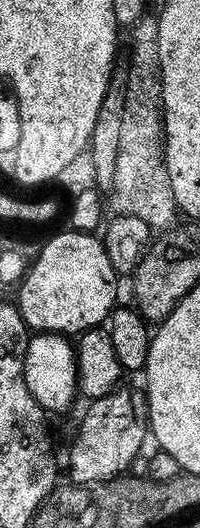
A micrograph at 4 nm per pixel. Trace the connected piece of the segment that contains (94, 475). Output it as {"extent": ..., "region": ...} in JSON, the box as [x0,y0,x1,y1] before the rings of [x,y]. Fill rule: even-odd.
{"extent":[69,390,147,484],"region":[[[122,390],[108,392],[98,400],[89,400],[89,409],[77,428],[77,437],[69,448],[69,476],[74,484],[99,484],[128,473],[131,458],[146,447],[147,428],[133,409],[133,400]]]}

